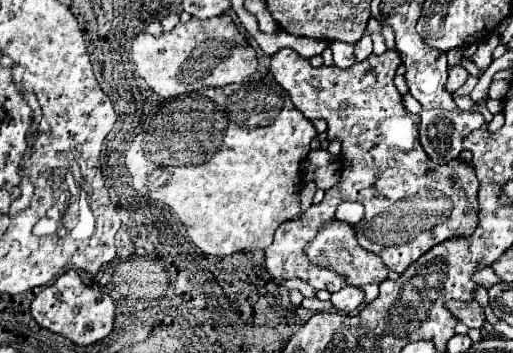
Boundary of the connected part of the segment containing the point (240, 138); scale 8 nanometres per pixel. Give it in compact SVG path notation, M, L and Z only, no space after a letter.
M270 74L260 80L246 80L212 90L200 88L182 96L210 96L210 100L218 100L218 108L226 112L230 124L226 124L226 136L222 136L218 152L206 160L206 164L194 164L194 168L174 168L174 172L170 172L170 184L162 188L162 204L174 212L174 220L182 220L188 238L204 254L230 256L234 252L268 248L276 228L300 214L300 166L310 152L312 138L316 136L312 122L294 108L288 92L282 90Z

